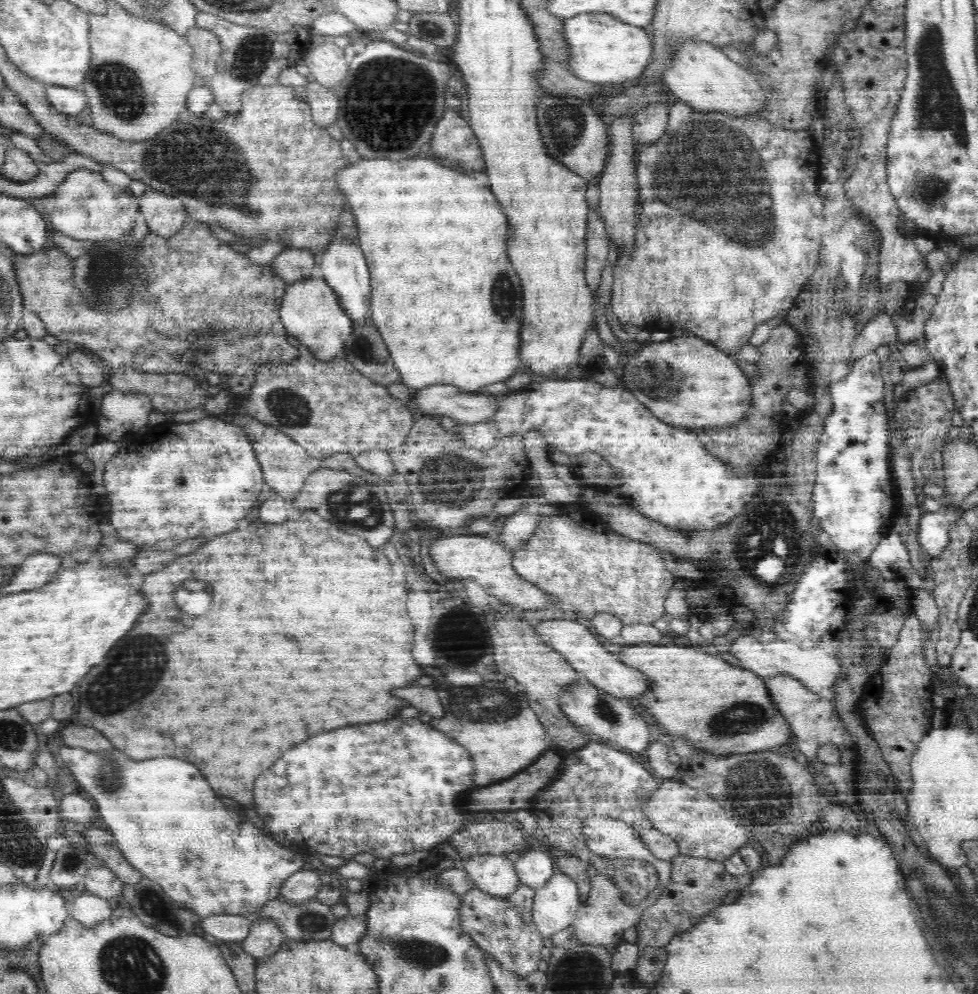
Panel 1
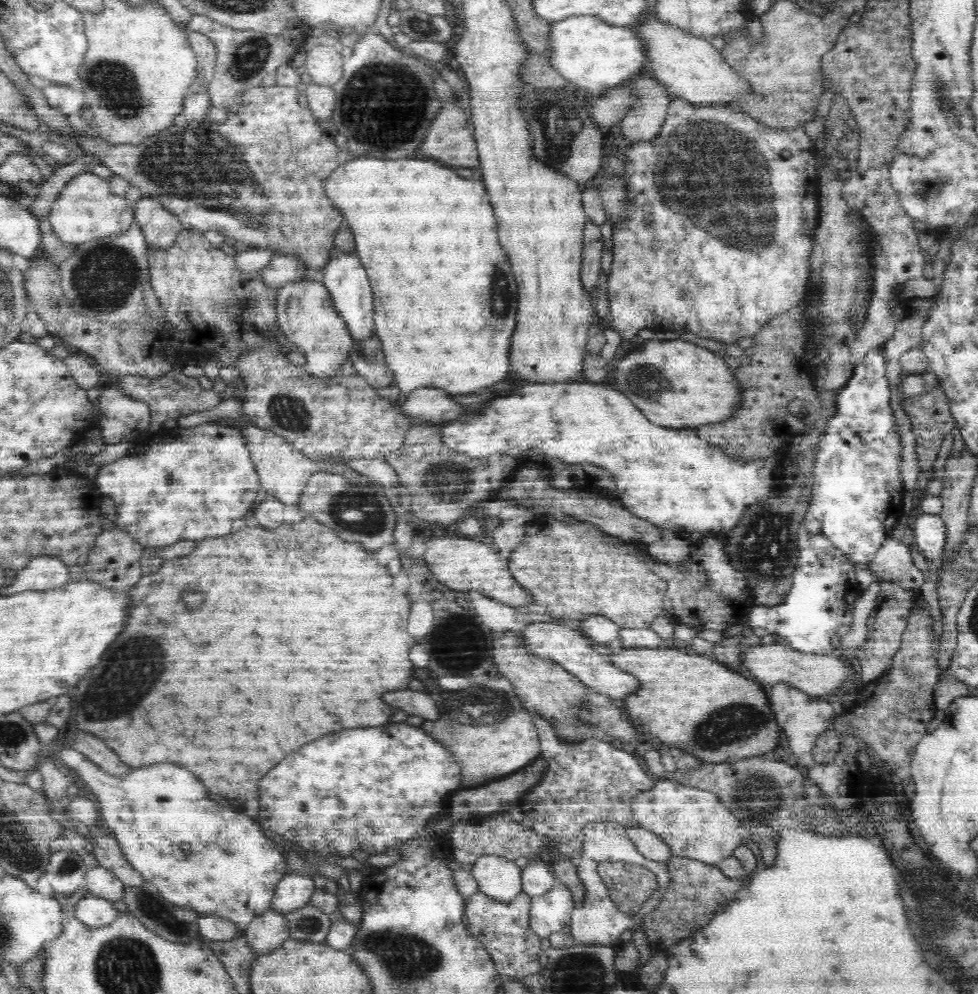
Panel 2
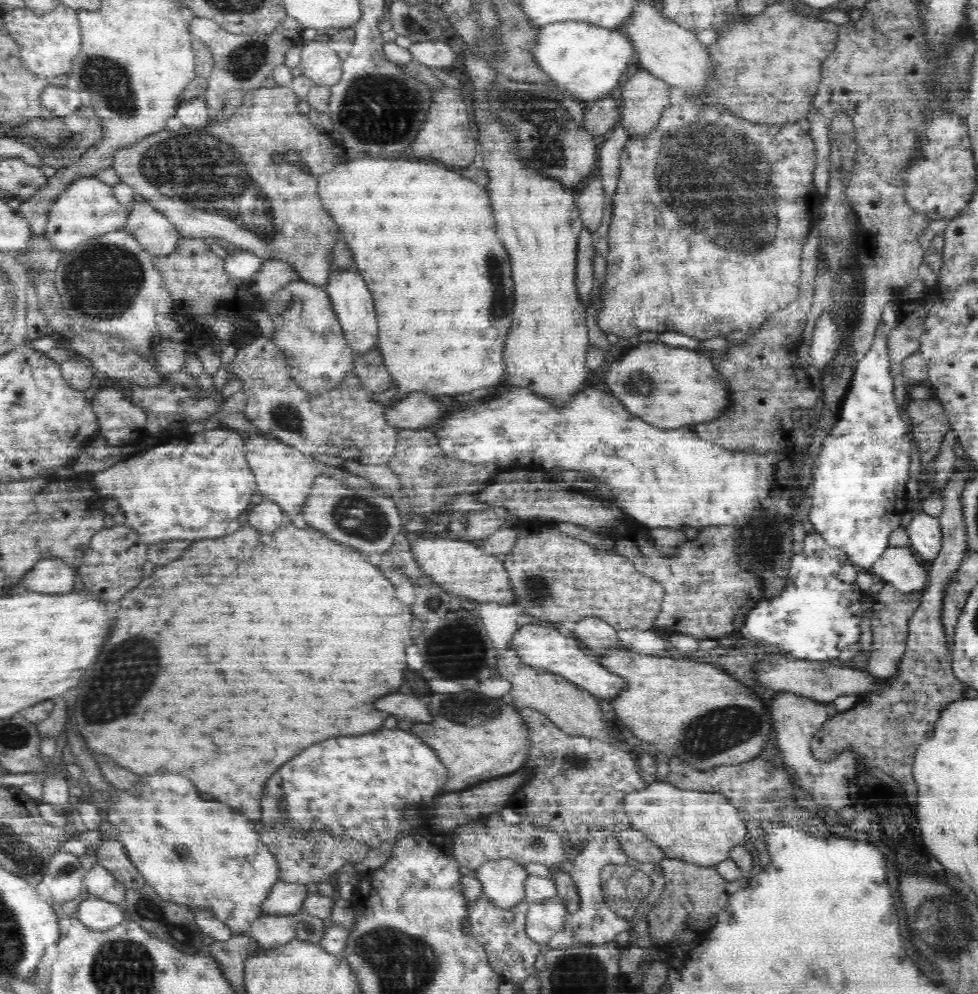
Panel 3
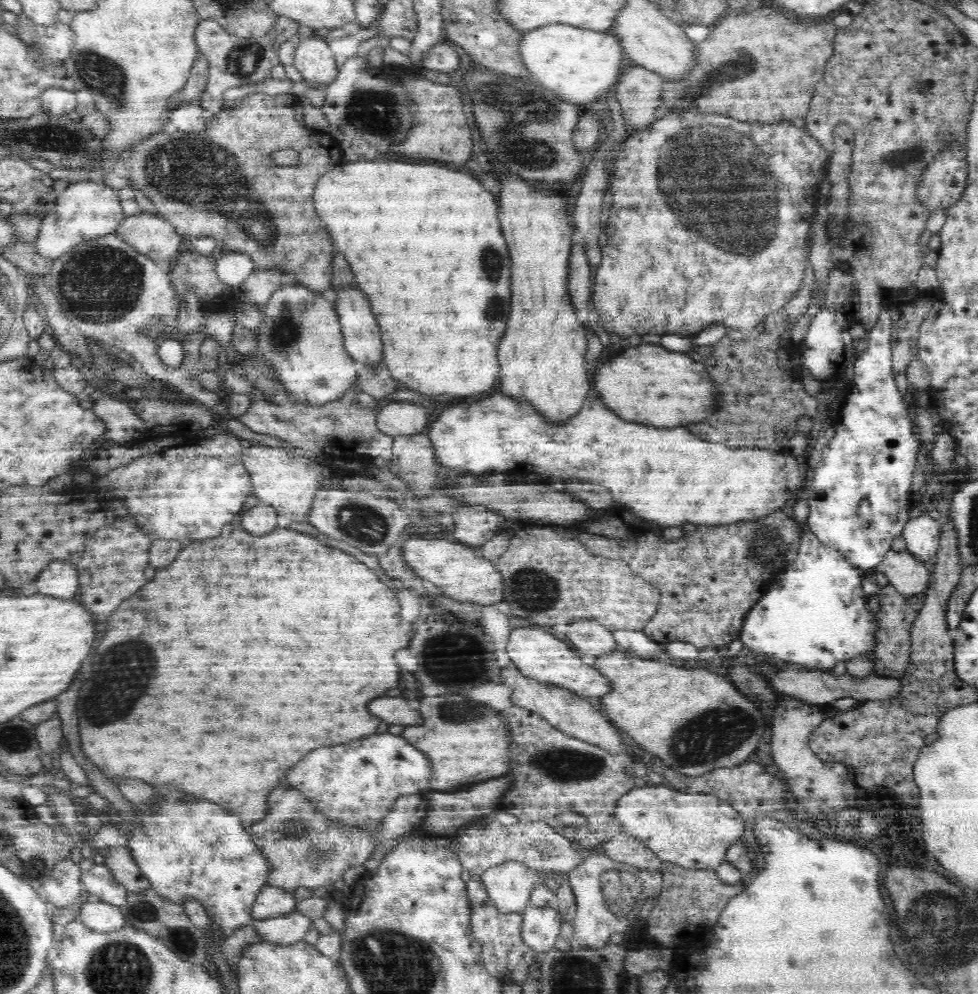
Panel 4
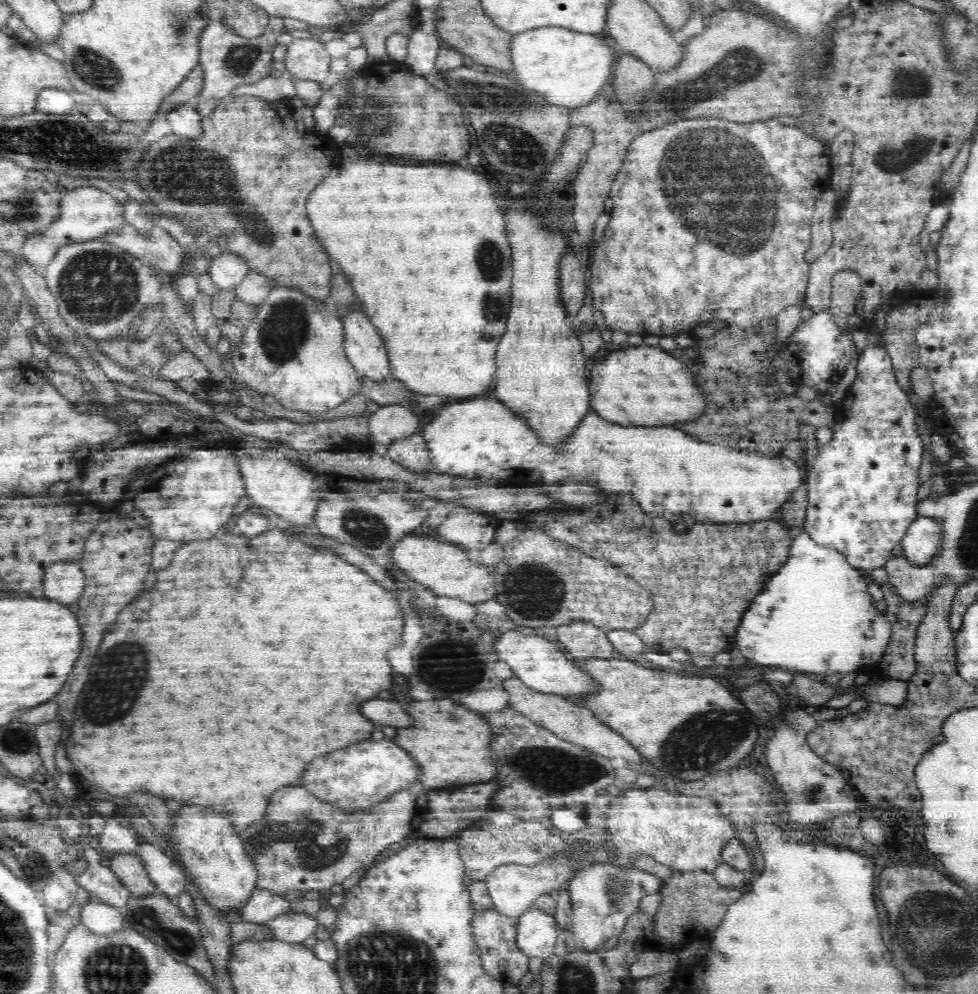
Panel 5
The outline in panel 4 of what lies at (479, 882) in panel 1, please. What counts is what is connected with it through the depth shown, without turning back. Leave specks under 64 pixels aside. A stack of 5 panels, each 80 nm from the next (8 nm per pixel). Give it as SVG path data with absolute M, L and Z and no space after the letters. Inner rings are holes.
M514 860L488 868L480 878L490 897L490 904L506 914L522 913L529 905L532 888L546 882L542 873Z

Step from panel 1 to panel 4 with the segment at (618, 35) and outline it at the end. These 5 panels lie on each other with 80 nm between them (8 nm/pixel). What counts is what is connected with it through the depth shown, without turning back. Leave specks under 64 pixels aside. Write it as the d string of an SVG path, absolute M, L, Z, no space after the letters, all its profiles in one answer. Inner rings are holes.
M550 24L525 31L521 44L521 61L528 67L528 79L547 88L564 102L583 106L603 92L614 89L628 60L621 40L609 31L586 30L585 27Z

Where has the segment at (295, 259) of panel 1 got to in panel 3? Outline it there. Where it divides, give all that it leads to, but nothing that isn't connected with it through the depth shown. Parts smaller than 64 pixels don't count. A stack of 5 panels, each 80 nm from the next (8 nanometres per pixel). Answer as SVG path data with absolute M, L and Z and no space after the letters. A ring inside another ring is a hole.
M280 260L264 262L260 270L253 274L252 291L270 298L277 289L289 282L299 280L298 273L288 263Z

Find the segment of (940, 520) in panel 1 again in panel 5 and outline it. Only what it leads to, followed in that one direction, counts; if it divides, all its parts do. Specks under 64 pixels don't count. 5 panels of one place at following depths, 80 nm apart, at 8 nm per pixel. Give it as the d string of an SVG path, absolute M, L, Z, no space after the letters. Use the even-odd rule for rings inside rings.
M918 516L901 540L904 556L921 567L932 563L941 548L942 534L943 528L939 522Z

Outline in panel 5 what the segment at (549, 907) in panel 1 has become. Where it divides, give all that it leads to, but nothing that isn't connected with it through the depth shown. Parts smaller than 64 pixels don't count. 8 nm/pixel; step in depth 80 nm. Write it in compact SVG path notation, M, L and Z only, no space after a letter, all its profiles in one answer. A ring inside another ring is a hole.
M532 906L518 917L518 948L532 958L544 960L553 954L560 932L552 914Z

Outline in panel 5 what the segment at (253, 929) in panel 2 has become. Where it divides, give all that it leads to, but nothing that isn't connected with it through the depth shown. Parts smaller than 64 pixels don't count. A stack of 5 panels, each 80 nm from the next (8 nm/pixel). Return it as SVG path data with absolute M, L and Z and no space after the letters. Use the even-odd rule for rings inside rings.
M291 912L277 916L266 922L266 927L270 927L274 940L290 944L303 944L307 939L315 934L318 922L310 915Z

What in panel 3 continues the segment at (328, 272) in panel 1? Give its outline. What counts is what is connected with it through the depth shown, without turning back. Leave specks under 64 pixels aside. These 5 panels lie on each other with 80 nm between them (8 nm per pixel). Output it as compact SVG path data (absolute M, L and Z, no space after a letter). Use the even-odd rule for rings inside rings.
M340 268L340 269L346 269L346 272L334 272L332 276L327 276L327 291L330 297L330 300L333 304L333 311L337 314L338 320L341 323L341 329L343 330L343 333L345 334L345 339L349 343L349 347L353 350L353 352L356 354L368 354L370 350L374 350L376 346L379 346L378 342L378 324L376 324L376 316L374 316L374 308L372 308L372 296L370 296L370 292L368 292L368 288L366 288L366 284L364 284L364 280L362 280L362 276L358 274L358 272L354 272L351 268Z

